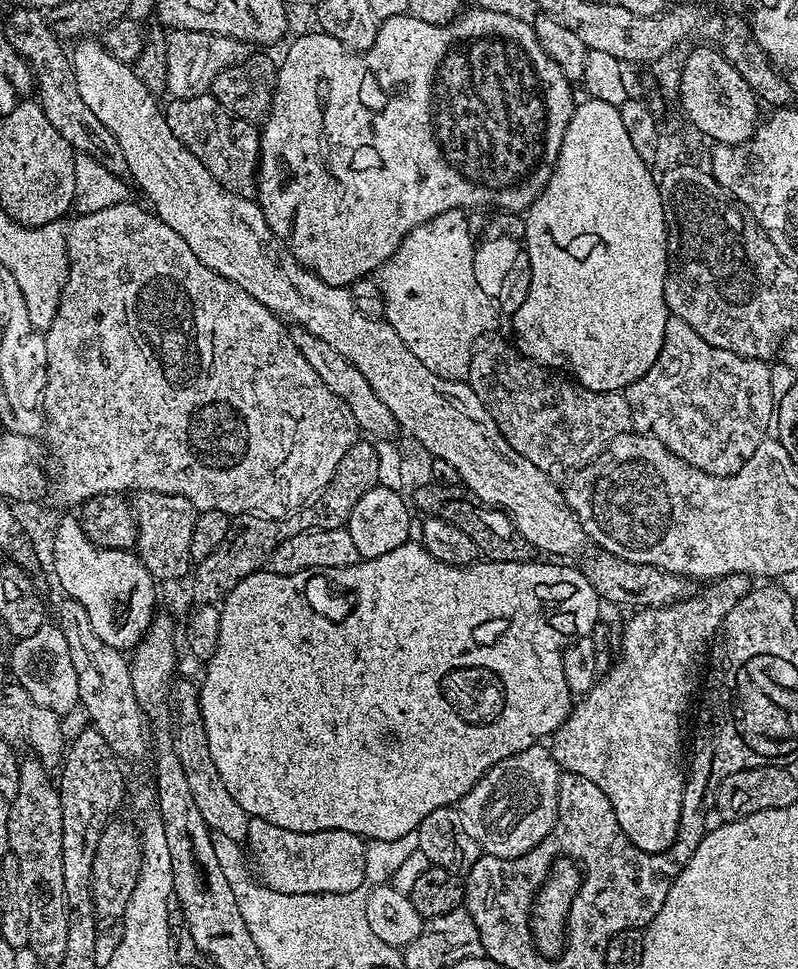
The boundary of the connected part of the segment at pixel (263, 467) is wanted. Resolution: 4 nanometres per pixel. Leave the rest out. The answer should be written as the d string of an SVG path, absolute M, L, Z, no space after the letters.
M132 203L106 206L106 210L77 215L77 220L66 228L68 277L58 314L54 314L54 322L44 332L48 355L48 381L42 401L47 417L46 444L51 455L53 452L61 464L61 468L54 472L56 500L68 507L65 509L72 510L98 494L124 494L127 488L132 488L141 492L181 496L196 507L197 513L222 510L229 518L259 514L270 520L283 521L291 512L298 511L311 496L312 499L319 497L330 478L334 478L334 470L338 462L342 462L342 454L346 454L346 450L350 450L358 439L354 414L350 414L350 406L346 406L346 402L342 402L342 398L338 398L338 394L334 394L330 386L314 374L310 362L306 362L298 346L294 346L292 333L281 317L262 306L258 298L250 298L250 294L234 286L234 282L222 278L222 274L210 270L210 266L202 263L194 250L190 250L190 246L186 246L186 242L182 242L182 238L178 238L178 234L174 234L174 230L170 230L170 226L166 226L155 212Z

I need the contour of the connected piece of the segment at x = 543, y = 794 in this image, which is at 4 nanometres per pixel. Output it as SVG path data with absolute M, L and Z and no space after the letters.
M544 746L527 748L493 766L458 805L462 826L478 842L481 853L509 860L524 856L543 842L560 813L561 773L560 765Z

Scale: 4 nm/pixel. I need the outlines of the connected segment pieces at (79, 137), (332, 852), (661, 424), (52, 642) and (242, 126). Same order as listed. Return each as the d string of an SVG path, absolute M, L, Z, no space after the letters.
M13 7L11 11L8 20L16 32L7 33L8 41L32 67L34 92L40 95L38 103L46 118L50 118L50 126L54 126L54 130L58 130L58 134L62 134L62 138L66 138L68 145L77 153L100 160L106 170L118 177L127 177L128 167L122 146L118 146L118 138L114 138L114 134L110 134L102 122L98 122L98 117L91 112L90 106L86 106L82 94L78 94L69 53L66 48L64 52L65 45L61 37L56 35L53 25L44 21L45 13L39 8Z
M255 818L248 821L246 848L251 863L256 863L255 875L264 879L268 892L346 894L364 888L365 847L361 837L346 830L295 832L282 830L282 826L274 826L274 822L262 822Z
M669 315L666 322L666 338L662 338L662 350L658 354L654 366L650 366L650 370L646 370L646 374L642 378L638 378L638 382L634 382L628 388L623 389L624 397L627 398L630 406L632 428L641 432L644 436L658 438L658 442L662 442L662 446L669 448L675 456L682 458L687 464L702 470L706 474L732 476L738 470L742 470L742 466L746 466L750 454L754 454L754 450L758 450L758 446L769 435L774 424L774 409L778 403L778 392L777 389L772 389L772 372L768 367L769 365L765 361L747 360L738 354L730 354L730 350L718 350L714 346L710 346L710 342L706 342L701 336L694 334L694 330L690 330L690 326L686 326L686 322L682 322L682 318Z
M46 622L36 633L19 637L12 648L12 676L15 683L20 684L30 694L38 706L42 706L64 718L67 712L77 711L80 703L78 694L78 673L74 671L74 662L70 658L70 646L66 646L66 634L55 623Z
M211 94L185 100L172 98L167 102L169 104L164 108L164 117L174 138L178 138L178 142L182 142L182 146L186 146L186 150L190 150L190 154L194 154L194 158L198 158L206 170L210 170L210 174L223 188L239 196L255 197L256 173L260 162L260 128L253 121L243 120L233 112L226 111Z

